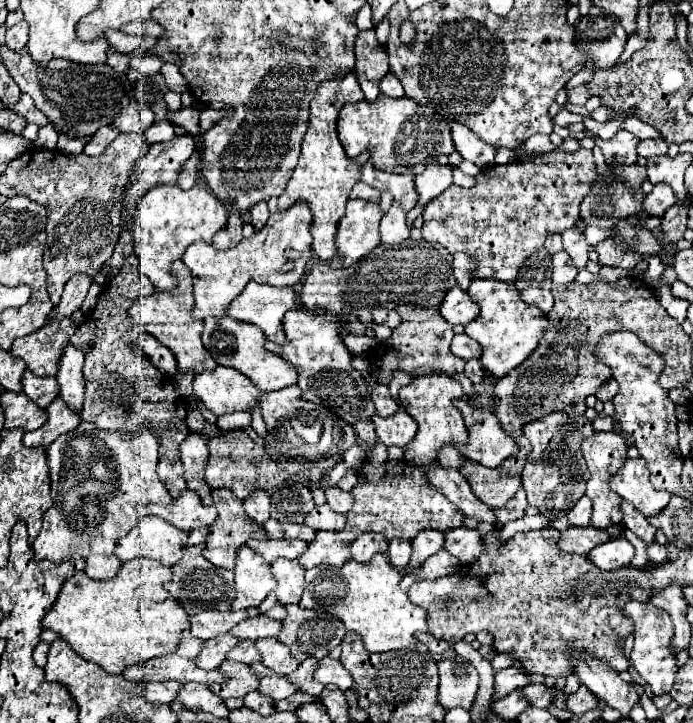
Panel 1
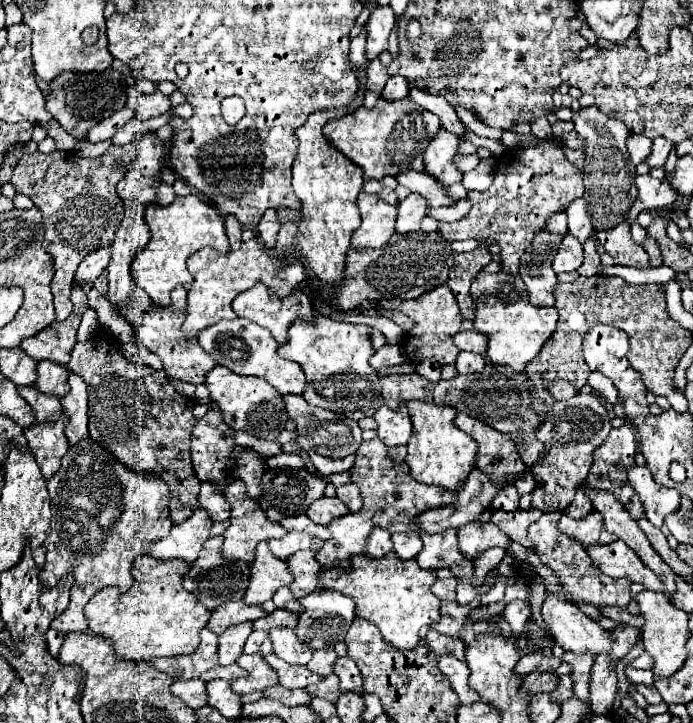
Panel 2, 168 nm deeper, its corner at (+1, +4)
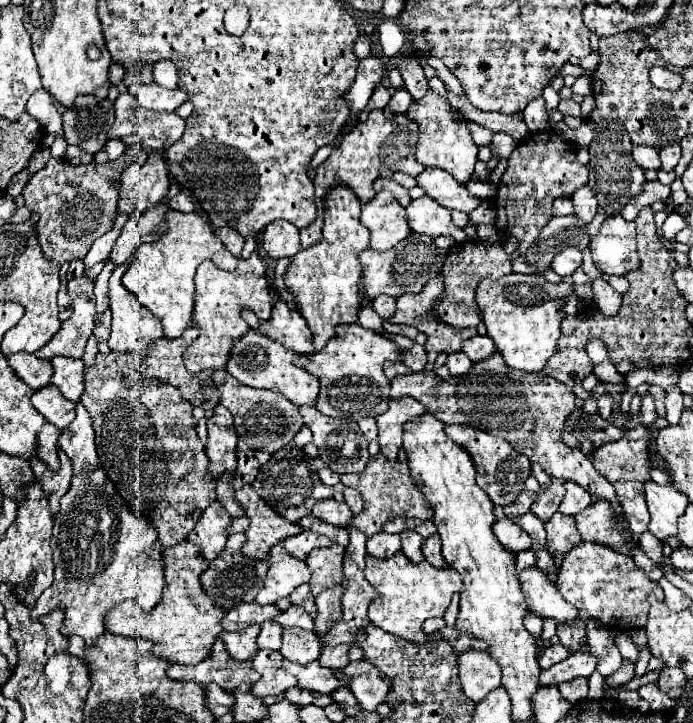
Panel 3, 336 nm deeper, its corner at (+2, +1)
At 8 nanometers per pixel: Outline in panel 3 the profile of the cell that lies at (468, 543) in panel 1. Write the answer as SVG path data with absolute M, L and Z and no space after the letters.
M500 519L494 523L494 535L500 539L500 543L512 551L512 553L520 553L524 549L532 547L532 539L528 537L528 533L524 533L524 529L520 529L514 521L510 519Z

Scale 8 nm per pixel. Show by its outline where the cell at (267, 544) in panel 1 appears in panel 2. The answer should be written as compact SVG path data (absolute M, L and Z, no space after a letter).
M289 532L285 534L283 538L279 540L267 540L273 556L285 560L287 556L291 556L293 552L297 550L305 550L305 548L311 548L311 550L319 550L323 546L323 540L315 538L315 536L309 536L309 534L299 534L299 532Z

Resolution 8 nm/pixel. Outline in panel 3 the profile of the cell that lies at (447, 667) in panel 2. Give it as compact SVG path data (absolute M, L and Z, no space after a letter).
M466 651L458 657L460 665L460 681L466 697L472 701L482 701L492 689L500 687L500 665L482 651Z

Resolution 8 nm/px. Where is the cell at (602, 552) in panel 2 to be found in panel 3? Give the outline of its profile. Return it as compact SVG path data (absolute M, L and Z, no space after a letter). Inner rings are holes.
M586 541L576 545L570 553L566 553L556 585L562 597L568 603L572 603L578 611L588 613L590 617L602 621L609 629L611 627L616 630L635 628L634 618L644 620L644 617L647 617L648 620L650 595L664 599L664 591L658 587L658 583L654 583L640 567L636 567L632 557L616 553L608 545L586 543ZM620 619L622 624L618 625L617 621Z

